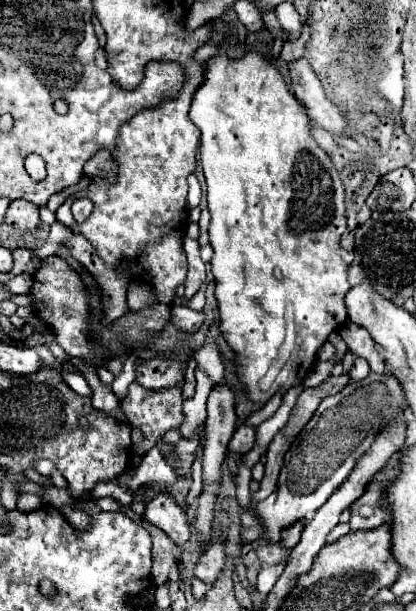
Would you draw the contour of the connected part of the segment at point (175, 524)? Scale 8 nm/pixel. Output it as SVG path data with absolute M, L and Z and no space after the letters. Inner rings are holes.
M157 494L157 498L153 498L147 504L145 520L161 528L179 546L191 538L191 528L185 520L183 510L177 506L177 502L169 494Z

